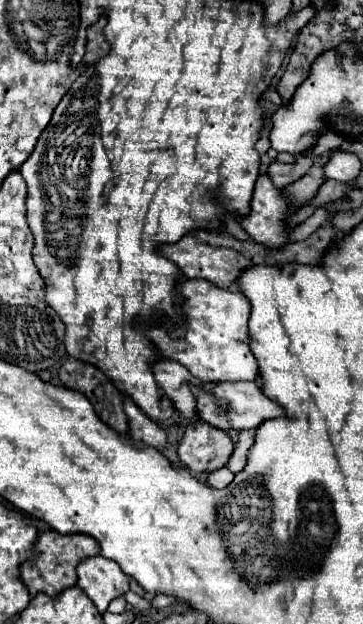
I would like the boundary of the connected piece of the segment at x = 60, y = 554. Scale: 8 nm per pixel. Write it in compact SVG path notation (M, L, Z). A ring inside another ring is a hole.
M45 531L39 535L39 539L35 543L33 557L27 559L25 563L21 563L21 569L19 569L21 581L29 589L31 597L35 597L37 593L47 593L47 595L55 597L65 587L71 587L77 583L75 567L79 565L81 559L85 559L89 555L99 555L99 543L91 535L83 535L83 533L61 535L57 531Z

